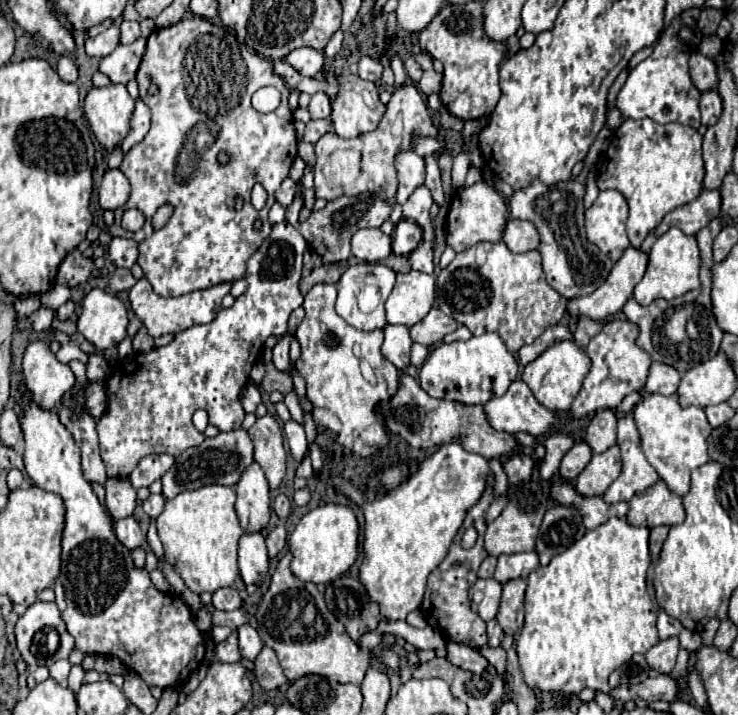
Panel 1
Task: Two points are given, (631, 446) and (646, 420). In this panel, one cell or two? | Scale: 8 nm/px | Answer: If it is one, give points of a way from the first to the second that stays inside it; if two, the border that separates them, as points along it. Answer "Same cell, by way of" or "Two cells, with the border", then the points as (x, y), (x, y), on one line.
Two cells, with the border (632, 413), (641, 436), (643, 453), (647, 461), (651, 463), (659, 474), (660, 480)

